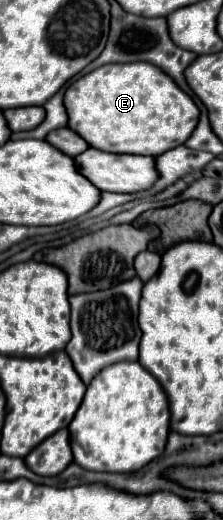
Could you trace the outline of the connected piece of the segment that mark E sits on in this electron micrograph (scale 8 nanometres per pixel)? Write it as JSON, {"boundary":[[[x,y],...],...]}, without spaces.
{"boundary":[[[146,62],[134,64],[108,64],[100,66],[82,78],[74,80],[64,94],[64,106],[68,112],[68,128],[82,136],[88,146],[112,152],[112,154],[140,154],[140,156],[160,156],[166,150],[172,150],[184,144],[198,122],[198,108],[192,98],[182,92],[170,76],[166,76],[160,68]]]}

